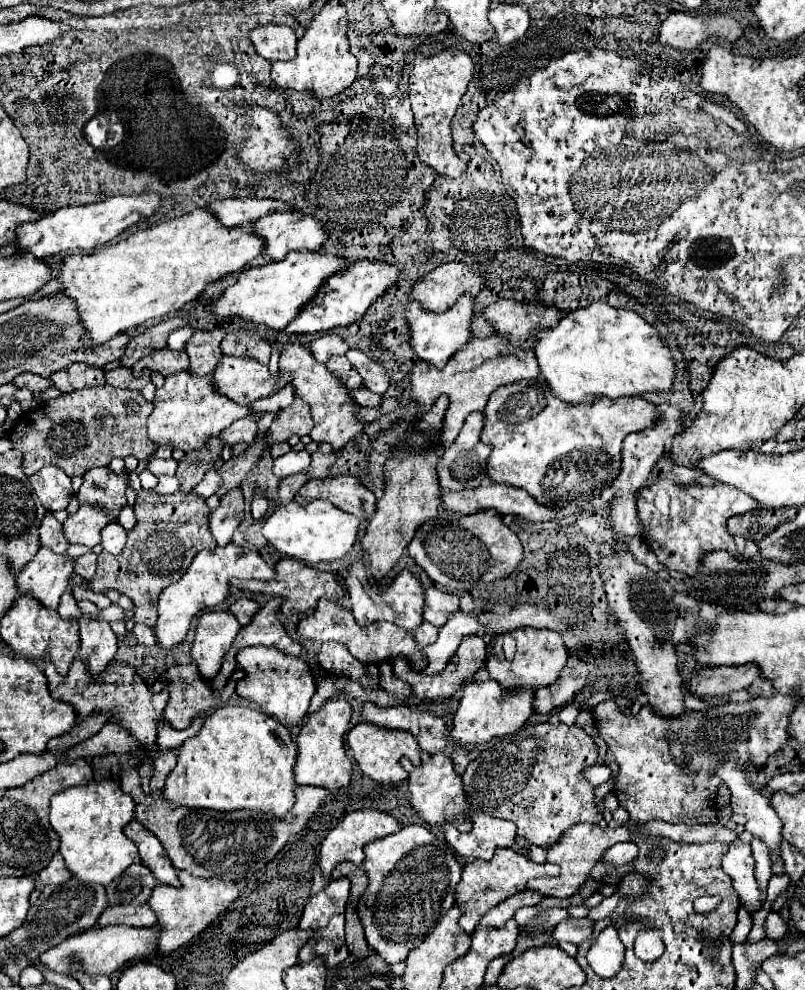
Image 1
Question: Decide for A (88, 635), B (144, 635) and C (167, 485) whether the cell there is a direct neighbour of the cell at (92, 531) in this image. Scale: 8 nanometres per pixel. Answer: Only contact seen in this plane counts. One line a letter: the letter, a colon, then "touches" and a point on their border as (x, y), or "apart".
A: apart
B: apart
C: apart

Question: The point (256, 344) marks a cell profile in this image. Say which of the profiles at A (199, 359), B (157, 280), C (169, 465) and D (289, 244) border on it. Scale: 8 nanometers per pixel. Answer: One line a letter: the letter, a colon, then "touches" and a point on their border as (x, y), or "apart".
A: touches (220, 344)
B: apart
C: apart
D: apart

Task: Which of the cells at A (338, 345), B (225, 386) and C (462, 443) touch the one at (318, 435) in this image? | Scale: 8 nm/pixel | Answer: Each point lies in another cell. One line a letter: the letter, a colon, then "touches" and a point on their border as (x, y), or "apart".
A: touches (313, 356)
B: touches (288, 375)
C: apart

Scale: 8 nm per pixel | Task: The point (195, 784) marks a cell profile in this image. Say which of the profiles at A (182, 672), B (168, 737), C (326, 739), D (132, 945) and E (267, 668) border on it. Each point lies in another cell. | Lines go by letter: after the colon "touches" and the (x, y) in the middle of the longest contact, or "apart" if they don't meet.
A: touches (214, 708)
B: touches (195, 735)
C: touches (294, 762)
D: apart
E: touches (275, 719)

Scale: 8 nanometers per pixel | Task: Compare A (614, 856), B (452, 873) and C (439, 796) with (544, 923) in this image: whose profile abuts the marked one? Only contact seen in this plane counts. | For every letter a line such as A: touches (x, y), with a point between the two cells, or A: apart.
A: apart
B: apart
C: apart

